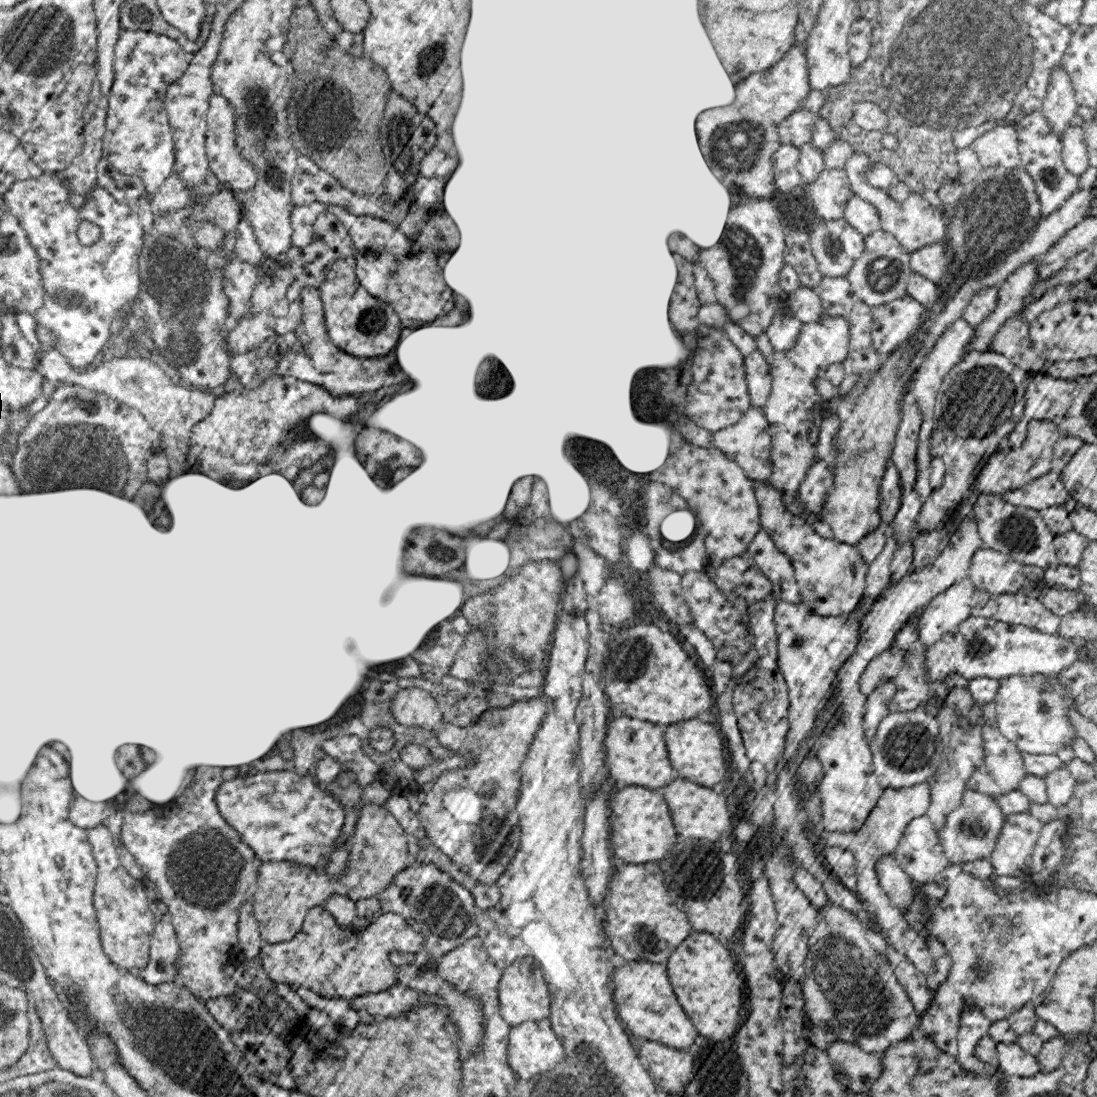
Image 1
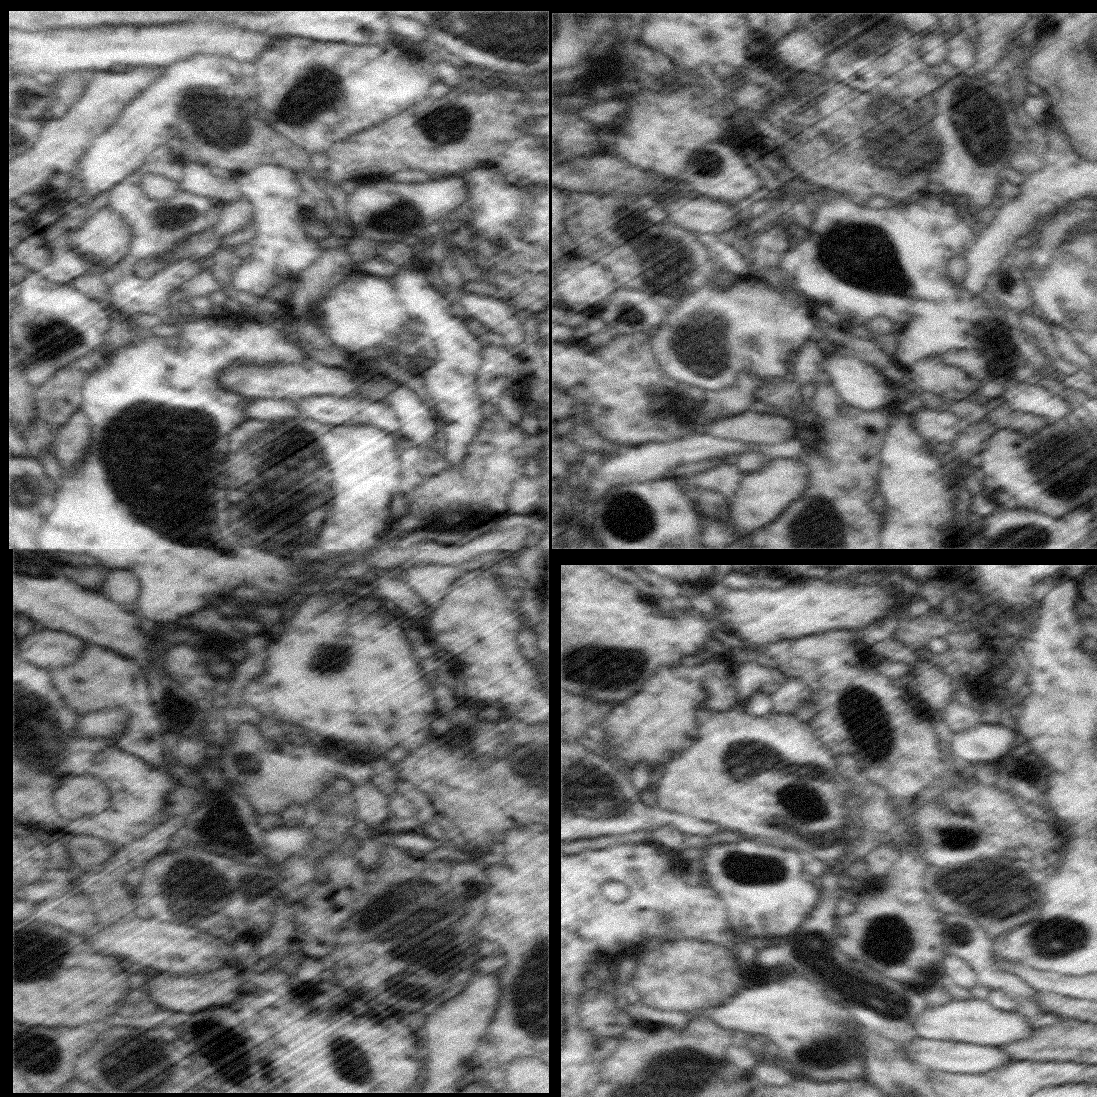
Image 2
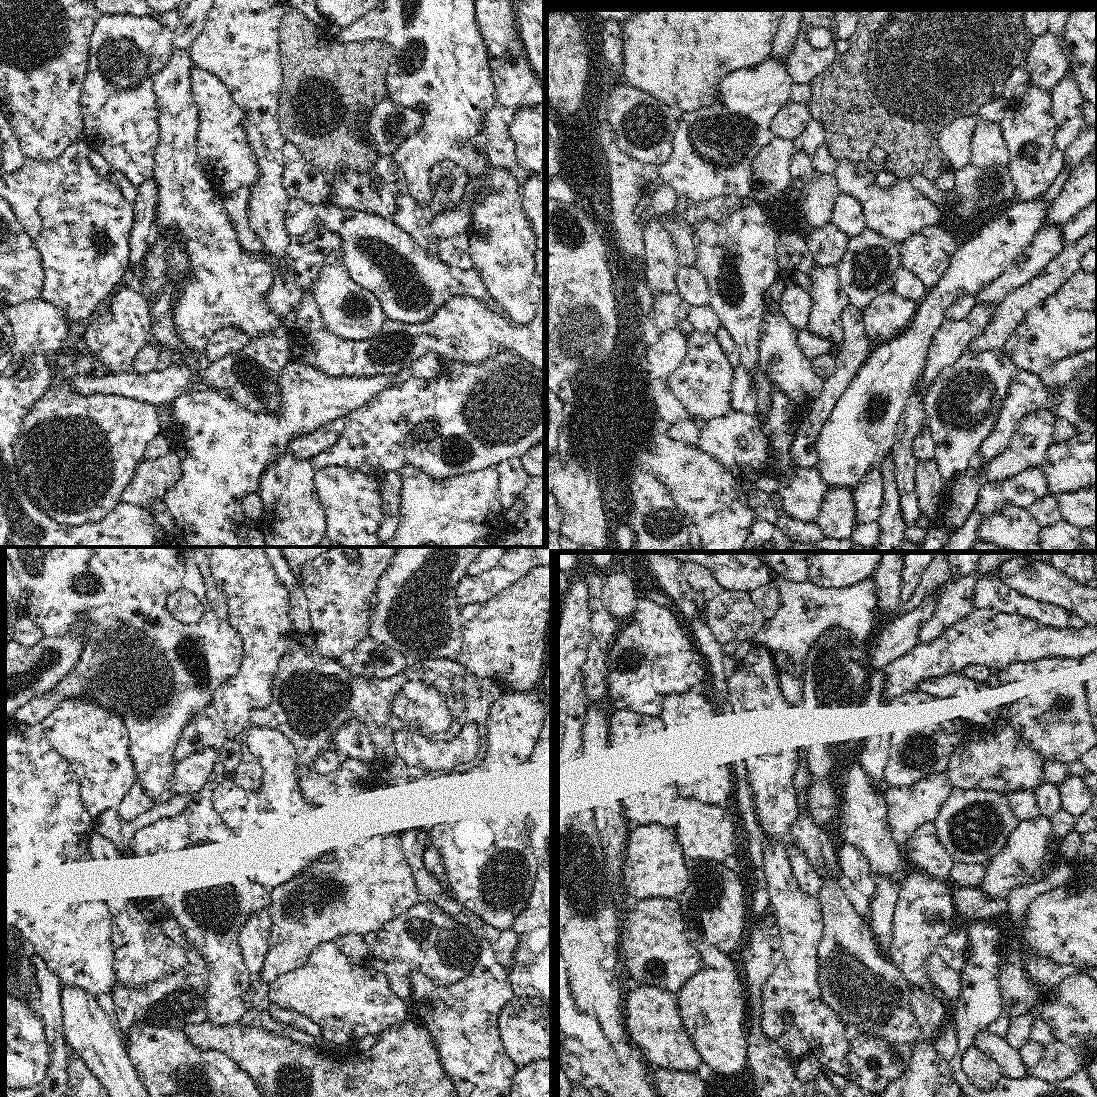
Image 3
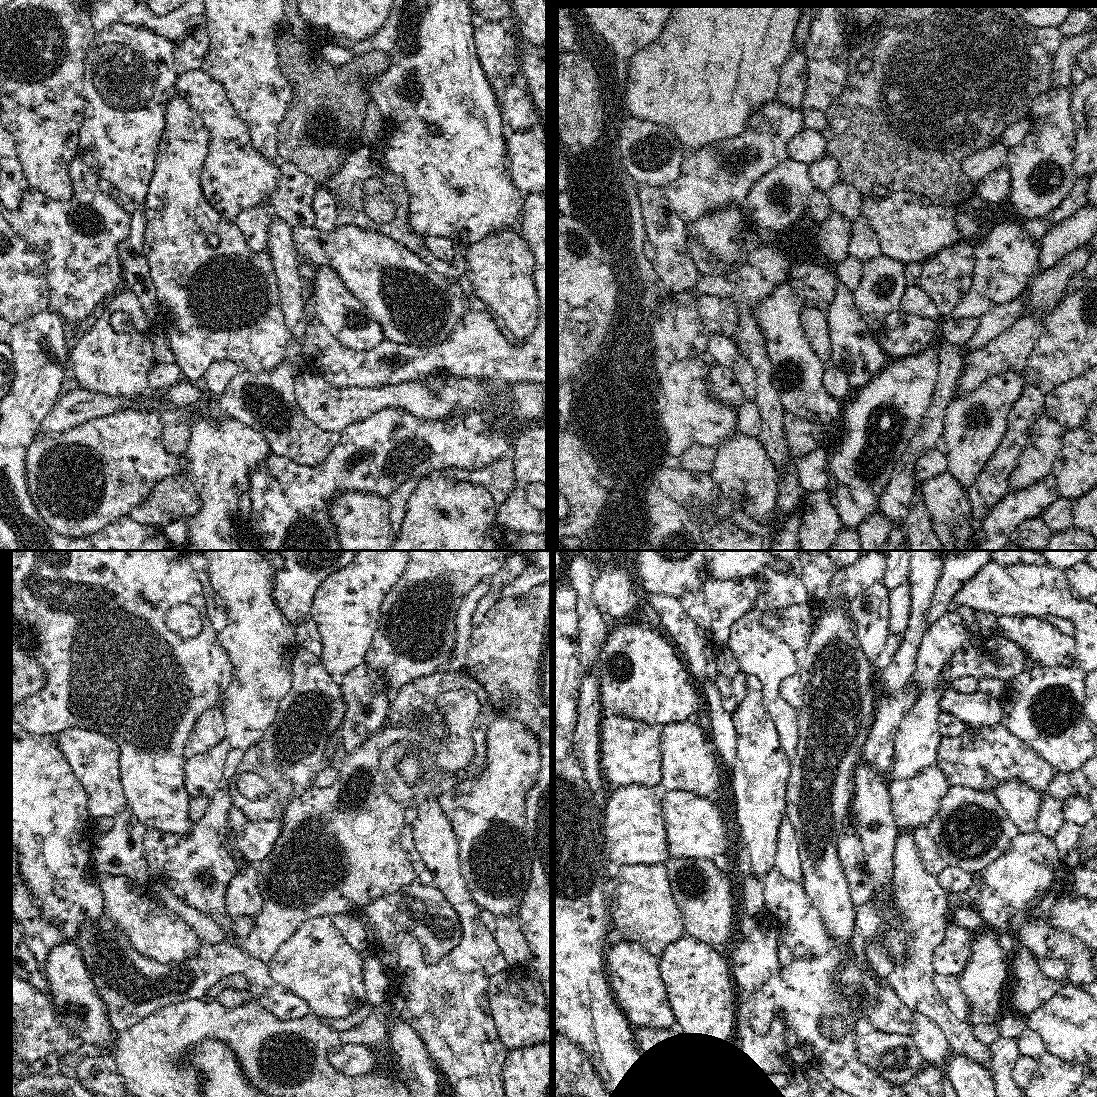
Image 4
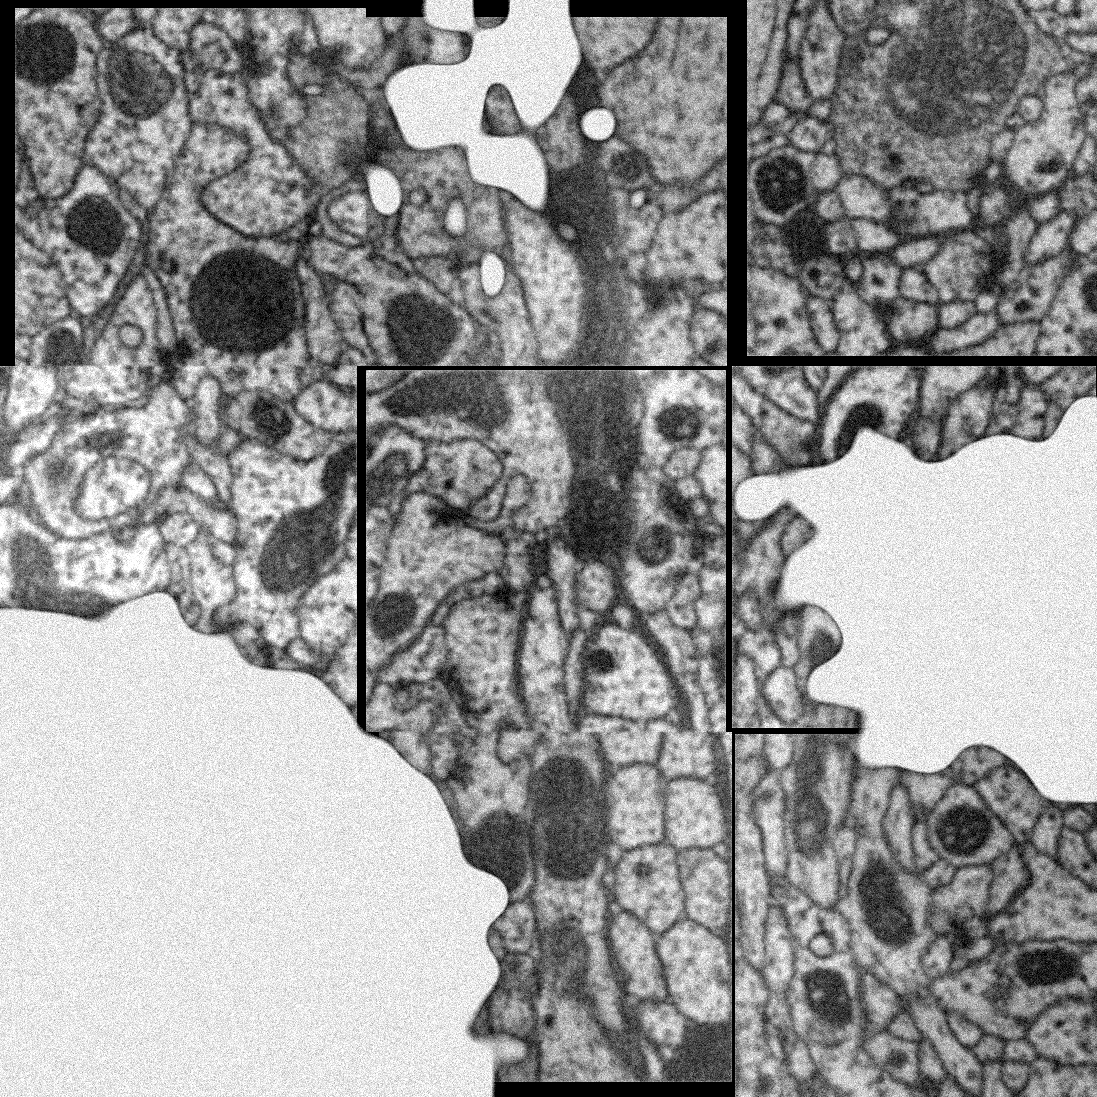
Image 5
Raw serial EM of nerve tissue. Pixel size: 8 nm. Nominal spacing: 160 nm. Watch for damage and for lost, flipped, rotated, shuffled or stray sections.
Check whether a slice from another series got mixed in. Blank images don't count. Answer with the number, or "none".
2

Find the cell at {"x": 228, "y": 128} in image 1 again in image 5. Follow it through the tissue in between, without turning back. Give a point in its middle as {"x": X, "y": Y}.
{"x": 269, "y": 195}

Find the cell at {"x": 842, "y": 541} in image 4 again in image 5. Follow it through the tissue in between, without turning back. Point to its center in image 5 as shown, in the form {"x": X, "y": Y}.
{"x": 819, "y": 783}

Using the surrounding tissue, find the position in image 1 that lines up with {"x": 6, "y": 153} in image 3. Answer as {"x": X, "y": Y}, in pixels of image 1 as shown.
{"x": 14, "y": 168}

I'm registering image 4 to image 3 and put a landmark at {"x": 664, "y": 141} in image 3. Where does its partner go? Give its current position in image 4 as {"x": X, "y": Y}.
{"x": 682, "y": 160}

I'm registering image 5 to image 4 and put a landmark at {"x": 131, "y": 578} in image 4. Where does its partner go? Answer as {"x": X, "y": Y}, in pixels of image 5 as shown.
{"x": 109, "y": 575}

